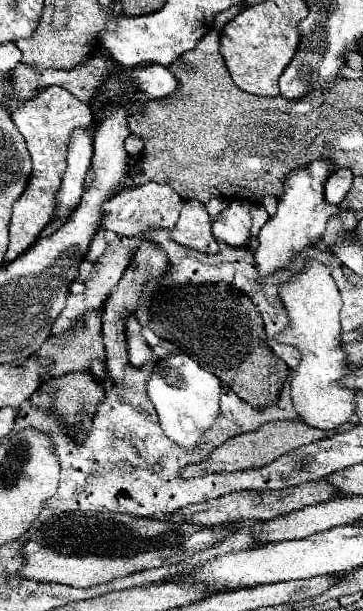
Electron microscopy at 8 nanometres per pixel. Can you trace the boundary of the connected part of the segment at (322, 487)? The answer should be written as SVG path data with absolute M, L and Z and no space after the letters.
M317 479L317 481L307 481L295 487L287 487L281 491L235 491L217 499L209 499L205 503L197 503L197 505L189 505L183 507L181 511L173 513L171 517L167 517L169 521L187 521L187 523L205 523L207 527L213 525L221 525L221 523L237 523L237 521L245 521L245 519L257 519L257 521L265 521L265 519L275 519L281 515L287 515L291 511L303 509L307 505L319 505L325 503L329 499L333 499L337 495L335 487L327 481L327 479Z

